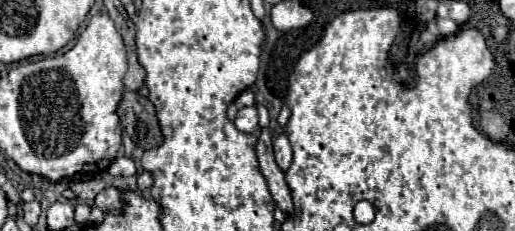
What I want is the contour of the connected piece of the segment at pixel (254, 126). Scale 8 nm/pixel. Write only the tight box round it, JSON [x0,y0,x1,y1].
[235,106,259,134]

